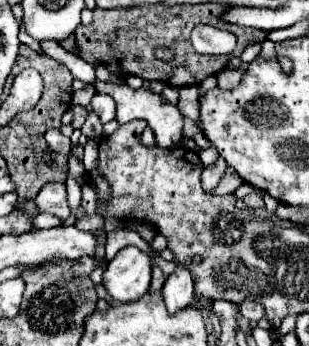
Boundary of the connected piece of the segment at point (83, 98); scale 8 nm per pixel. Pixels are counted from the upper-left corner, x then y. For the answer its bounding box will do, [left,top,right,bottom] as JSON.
[72,84,96,106]

